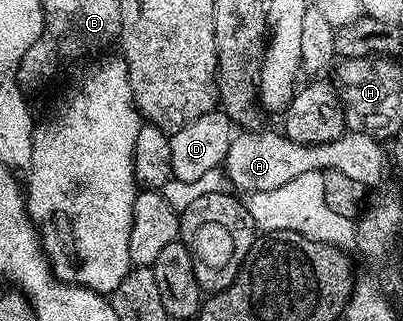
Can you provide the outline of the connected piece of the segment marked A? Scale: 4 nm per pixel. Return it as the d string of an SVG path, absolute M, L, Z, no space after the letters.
M244 130L233 135L230 142L230 150L226 154L222 168L226 173L226 180L229 185L241 188L244 194L251 194L260 191L274 191L280 186L286 186L292 179L298 178L300 174L307 171L329 172L338 170L338 174L347 174L354 178L354 182L365 186L376 184L384 176L384 160L386 164L386 152L384 152L375 135L364 130L348 130L344 135L321 144L299 144L285 136L283 131L264 132L265 130Z

